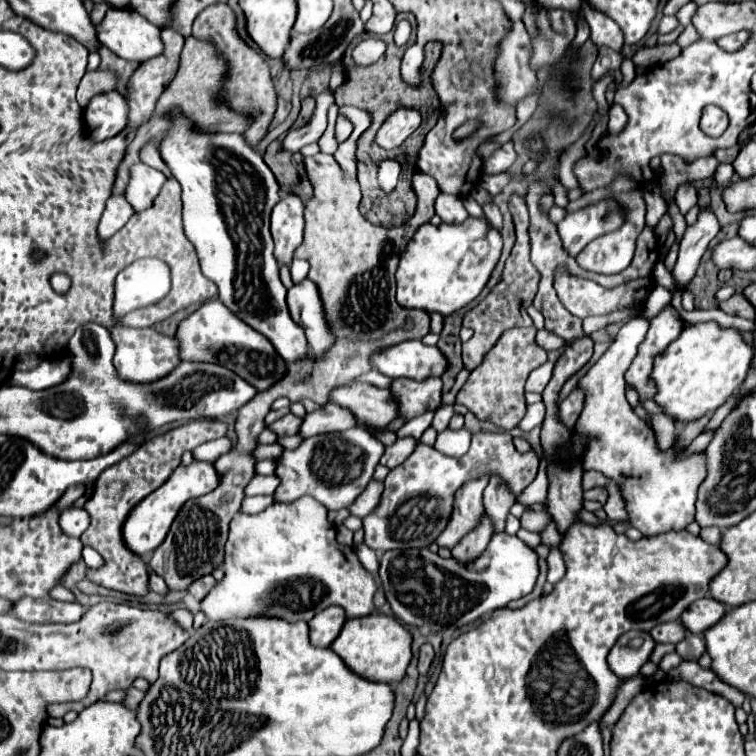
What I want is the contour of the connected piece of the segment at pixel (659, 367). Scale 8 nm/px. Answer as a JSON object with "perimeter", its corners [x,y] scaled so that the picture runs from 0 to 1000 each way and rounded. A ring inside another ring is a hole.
{"perimeter":[[[948,427],[909,430],[898,448],[885,454],[880,467],[864,478],[861,504],[866,507],[864,530],[877,538],[877,546],[896,560],[927,554],[951,541],[985,504],[996,462],[980,448],[972,435],[954,435]]]}

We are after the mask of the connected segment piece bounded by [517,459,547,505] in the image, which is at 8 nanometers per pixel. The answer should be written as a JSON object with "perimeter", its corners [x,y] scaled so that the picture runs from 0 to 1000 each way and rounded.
{"perimeter":[[[716,607],[710,631],[705,634],[705,639],[700,644],[694,644],[689,649],[689,655],[684,657],[684,665],[697,668],[697,660],[710,660],[710,665],[721,663],[721,657],[724,657],[724,623],[721,623],[721,618],[724,618],[724,607]]]}

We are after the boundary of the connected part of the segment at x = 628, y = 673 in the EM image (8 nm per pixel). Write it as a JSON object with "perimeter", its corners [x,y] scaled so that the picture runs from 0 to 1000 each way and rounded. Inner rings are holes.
{"perimeter":[[[832,835],[816,845],[811,858],[803,866],[806,885],[824,898],[840,896],[848,885],[848,880],[858,872],[866,851],[858,843],[858,837],[848,835]]]}

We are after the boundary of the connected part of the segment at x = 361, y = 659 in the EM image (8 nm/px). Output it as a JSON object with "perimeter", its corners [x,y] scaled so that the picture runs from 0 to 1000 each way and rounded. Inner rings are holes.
{"perimeter":[[[491,811],[485,816],[462,819],[446,845],[435,853],[435,858],[440,858],[454,872],[454,877],[462,880],[462,885],[475,896],[496,903],[522,906],[525,901],[530,901],[544,874],[544,840],[522,816]]]}

